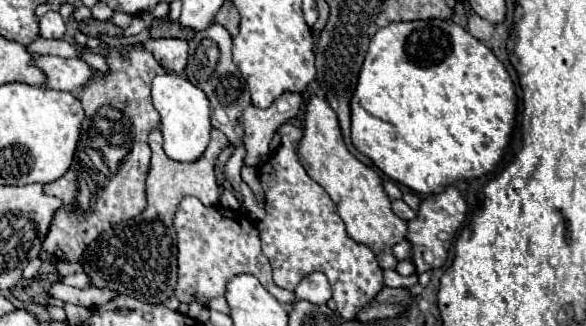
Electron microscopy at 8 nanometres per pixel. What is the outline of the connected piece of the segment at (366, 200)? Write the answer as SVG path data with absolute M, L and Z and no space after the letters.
M311 95L307 101L305 129L303 129L303 137L299 141L297 155L299 155L299 161L301 161L303 169L307 171L307 175L311 179L315 179L331 195L343 223L347 227L349 237L355 239L357 243L371 247L371 251L375 253L375 257L383 269L393 269L397 265L397 261L391 253L391 245L401 243L405 239L407 223L391 211L391 201L381 185L379 175L371 167L365 167L359 159L355 159L347 151L337 115L329 107L327 99L323 99L323 97Z

